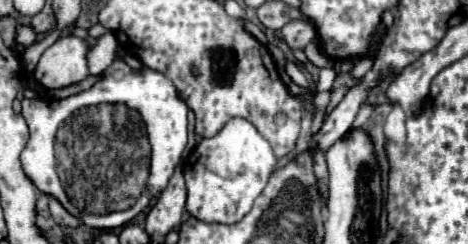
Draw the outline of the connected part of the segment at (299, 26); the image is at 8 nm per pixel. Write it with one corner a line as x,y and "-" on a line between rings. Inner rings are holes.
301,19
289,21
283,29
283,39
291,49
305,49
305,45
309,45
315,39
315,29

